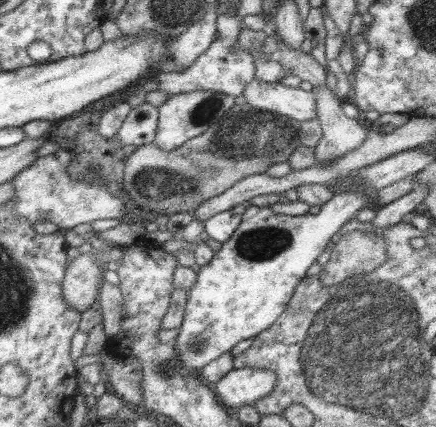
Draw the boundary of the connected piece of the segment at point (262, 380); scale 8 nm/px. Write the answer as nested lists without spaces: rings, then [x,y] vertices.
[[[238,368],[224,374],[213,386],[212,390],[218,401],[228,408],[253,406],[253,404],[276,389],[276,374],[264,369]]]

